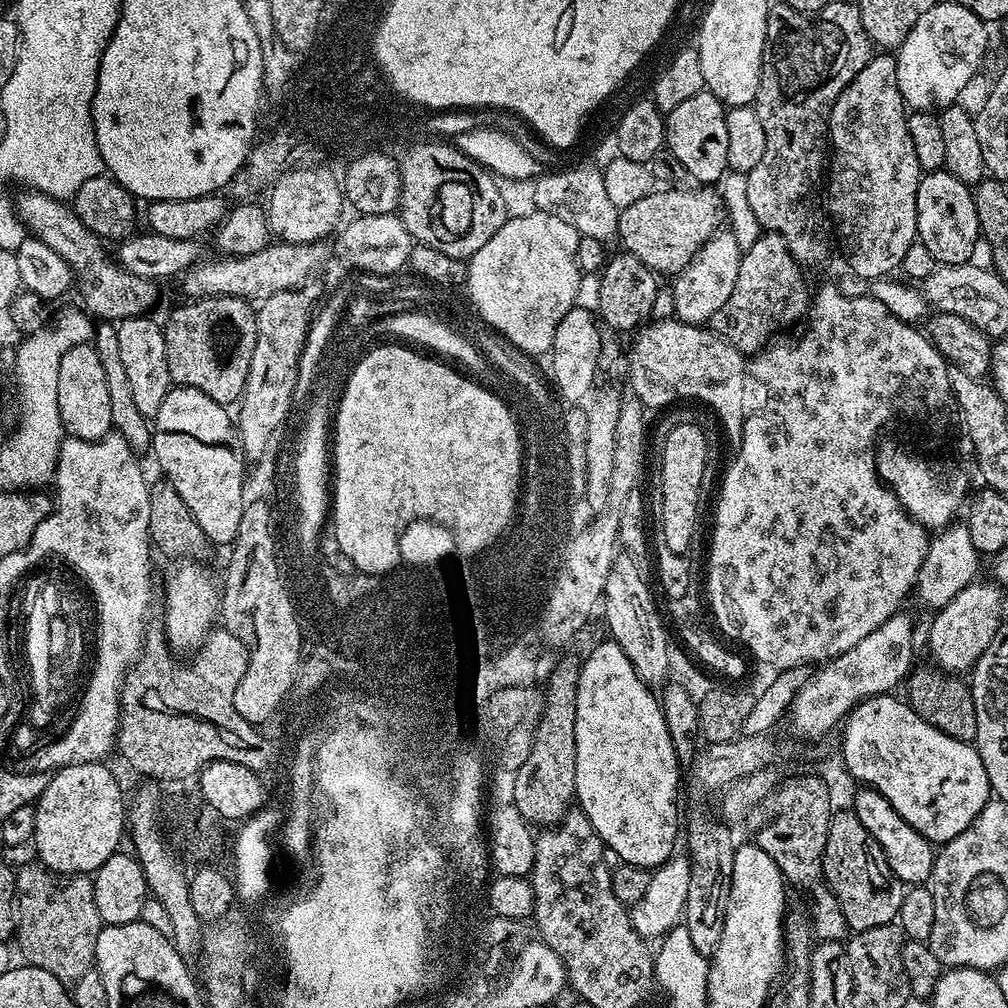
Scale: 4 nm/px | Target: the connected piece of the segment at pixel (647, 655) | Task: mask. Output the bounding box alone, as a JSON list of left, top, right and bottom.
[602,556,669,686]

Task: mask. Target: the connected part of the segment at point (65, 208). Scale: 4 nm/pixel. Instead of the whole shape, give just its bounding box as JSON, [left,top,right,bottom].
[14,190,156,322]

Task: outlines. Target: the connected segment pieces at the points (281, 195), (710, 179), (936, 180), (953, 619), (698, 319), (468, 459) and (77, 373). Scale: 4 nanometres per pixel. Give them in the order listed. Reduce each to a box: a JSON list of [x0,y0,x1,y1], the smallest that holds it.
[[267,167,344,243],[666,90,729,186],[916,170,981,265],[928,582,1001,674],[671,234,742,325],[332,351,522,577],[57,343,113,440]]

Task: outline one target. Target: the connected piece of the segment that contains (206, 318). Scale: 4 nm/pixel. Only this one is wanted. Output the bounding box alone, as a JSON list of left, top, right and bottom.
[163,296,254,406]

